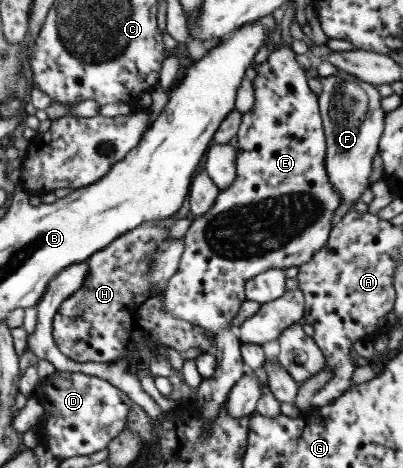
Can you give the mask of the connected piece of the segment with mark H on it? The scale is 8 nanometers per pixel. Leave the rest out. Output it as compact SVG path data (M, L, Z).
M174 219L162 222L143 221L88 258L88 274L82 288L59 306L52 321L55 345L67 359L75 362L101 362L101 364L125 359L137 369L138 351L145 346L152 351L153 356L158 354L158 349L161 347L171 348L178 353L190 348L199 348L201 353L211 353L215 340L206 334L203 327L174 318L164 308L164 297L169 287L169 280L177 272L181 254L185 250L183 236L165 241L173 223L175 223Z

